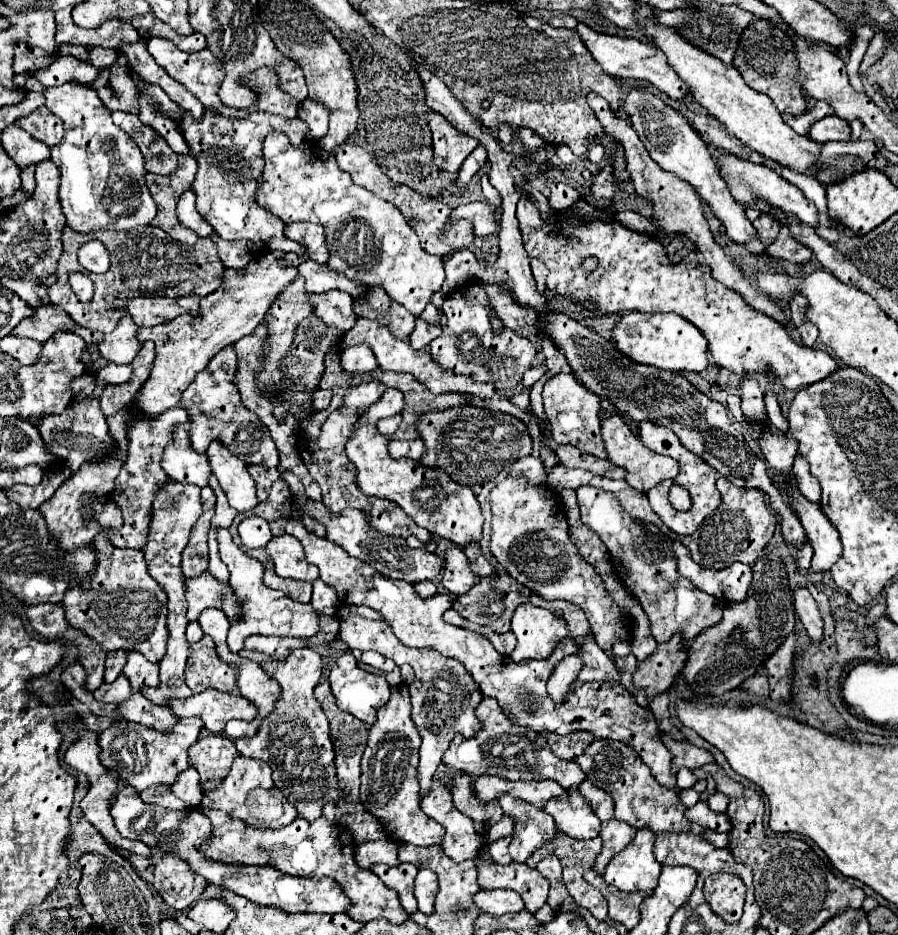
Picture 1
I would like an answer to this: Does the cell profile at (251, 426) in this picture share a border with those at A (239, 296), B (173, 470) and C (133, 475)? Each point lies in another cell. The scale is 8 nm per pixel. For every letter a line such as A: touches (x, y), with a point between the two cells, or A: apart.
A: touches (198, 372)
B: touches (190, 443)
C: touches (187, 414)

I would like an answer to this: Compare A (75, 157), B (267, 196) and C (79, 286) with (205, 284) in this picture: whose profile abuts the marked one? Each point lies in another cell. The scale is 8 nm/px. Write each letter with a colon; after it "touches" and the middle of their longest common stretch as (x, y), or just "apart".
A: touches (105, 229)
B: apart
C: touches (74, 291)

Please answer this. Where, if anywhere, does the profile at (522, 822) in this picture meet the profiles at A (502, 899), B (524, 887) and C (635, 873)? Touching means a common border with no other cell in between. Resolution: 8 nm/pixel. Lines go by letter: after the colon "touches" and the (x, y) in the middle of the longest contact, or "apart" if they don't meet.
A: apart
B: touches (519, 862)
C: apart

